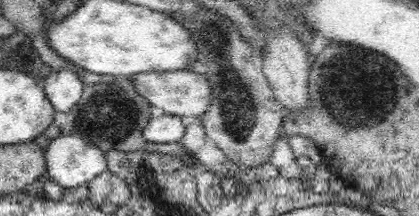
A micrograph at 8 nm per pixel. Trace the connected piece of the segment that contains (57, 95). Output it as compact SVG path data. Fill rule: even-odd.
M56 71L45 77L42 88L56 112L72 110L81 99L85 84L71 71Z

